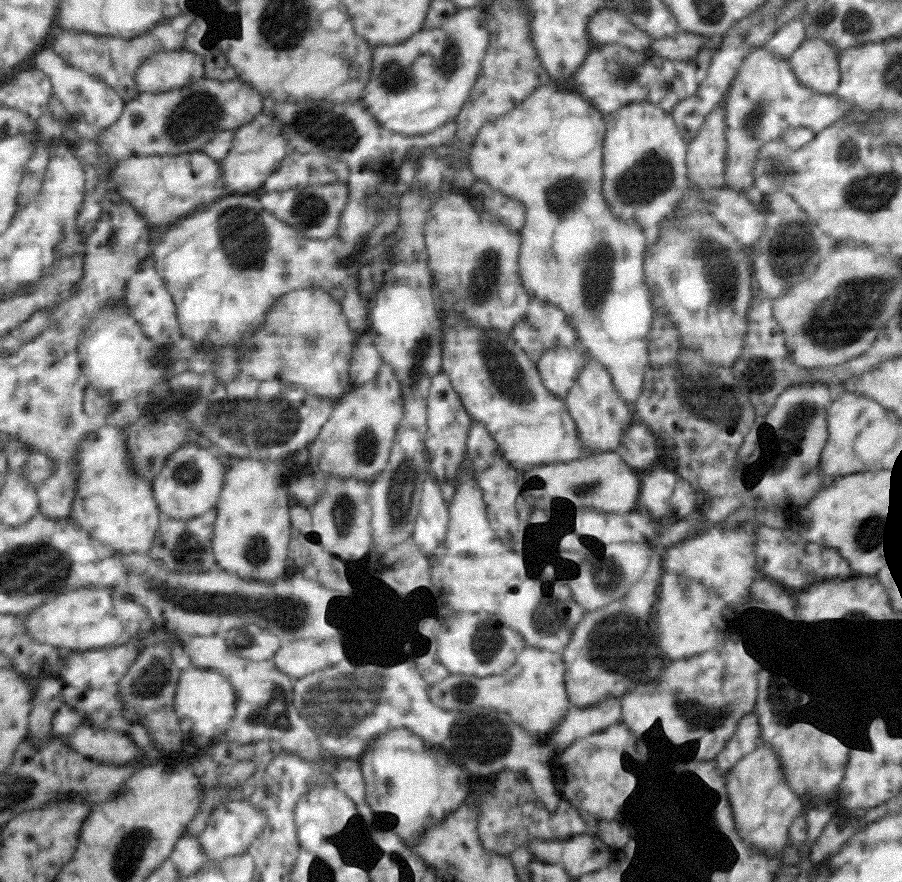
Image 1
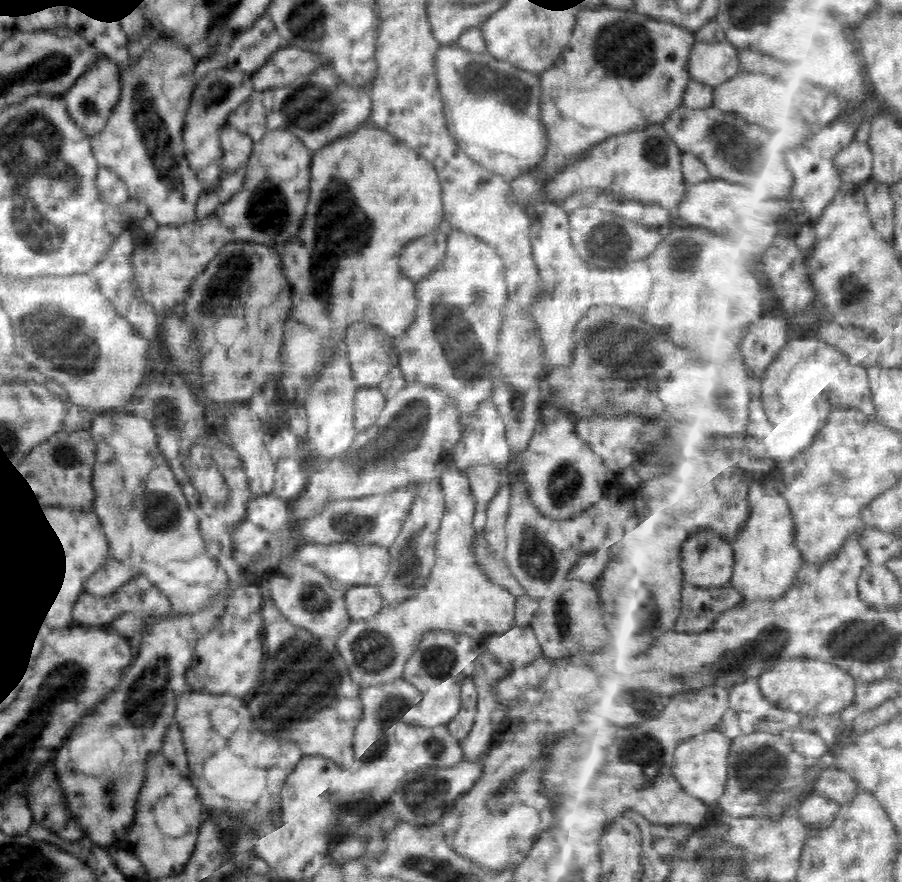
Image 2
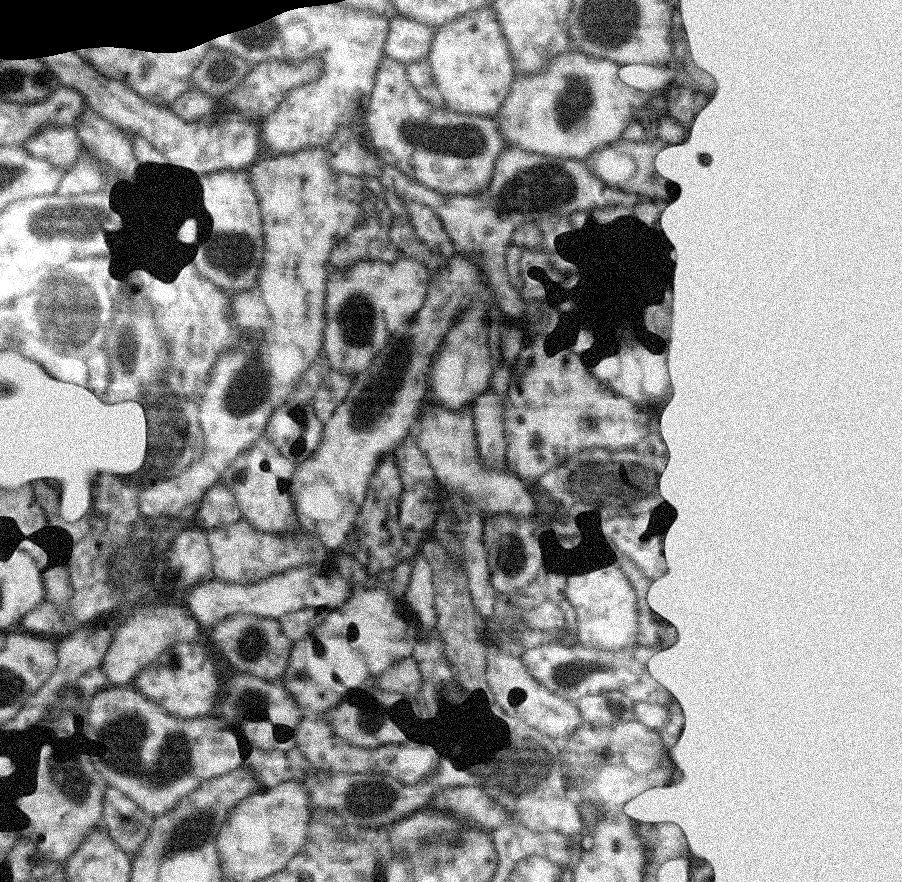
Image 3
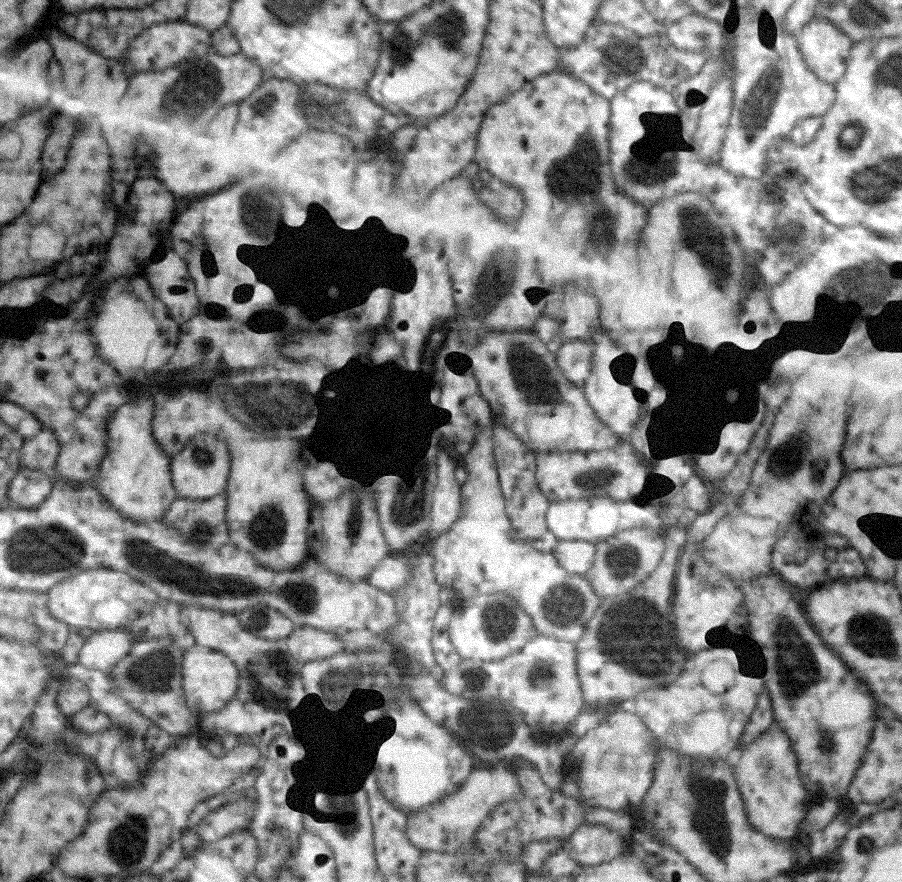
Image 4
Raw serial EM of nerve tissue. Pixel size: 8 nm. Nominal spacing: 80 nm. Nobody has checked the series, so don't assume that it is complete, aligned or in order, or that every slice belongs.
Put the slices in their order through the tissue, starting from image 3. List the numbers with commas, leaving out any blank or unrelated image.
3, 1, 4, 2

